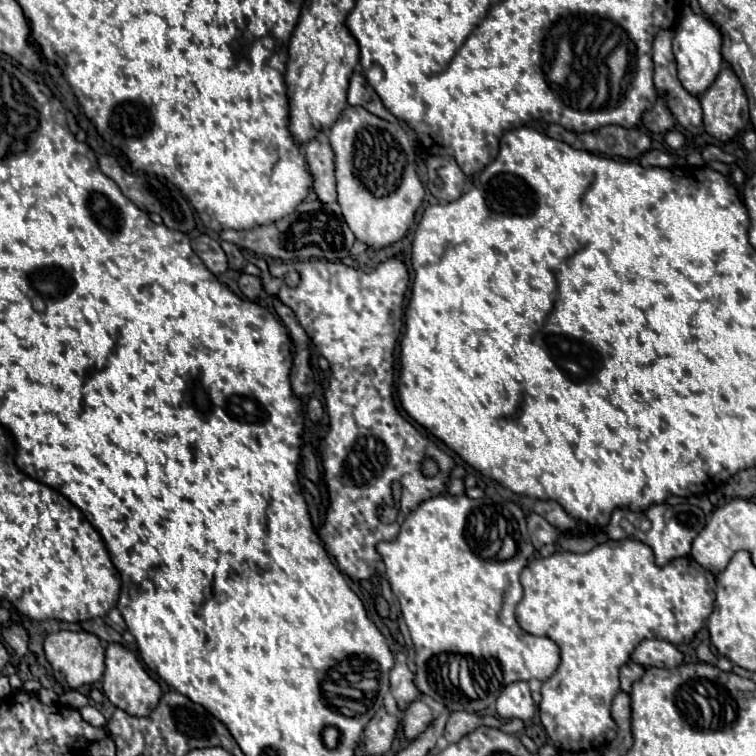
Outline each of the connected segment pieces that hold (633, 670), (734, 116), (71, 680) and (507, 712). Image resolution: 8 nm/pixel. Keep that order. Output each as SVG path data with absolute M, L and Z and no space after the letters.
M627 663L627 665L623 665L621 675L619 675L619 681L621 681L621 691L629 693L629 691L631 691L633 681L637 681L637 679L643 675L643 671L645 671L645 669L643 669L641 665L635 665L635 663Z
M725 67L715 83L699 97L703 107L705 131L721 143L733 139L741 127L749 125L749 107L743 85L729 67Z
M85 631L51 633L51 635L45 637L43 649L45 649L45 657L47 657L53 673L61 675L71 689L79 689L81 685L91 685L95 681L101 681L101 675L103 675L103 669L105 669L105 663L103 663L105 649L95 635L85 633Z
M515 681L503 689L503 693L497 699L497 713L503 719L533 719L535 703L531 699L527 681Z

